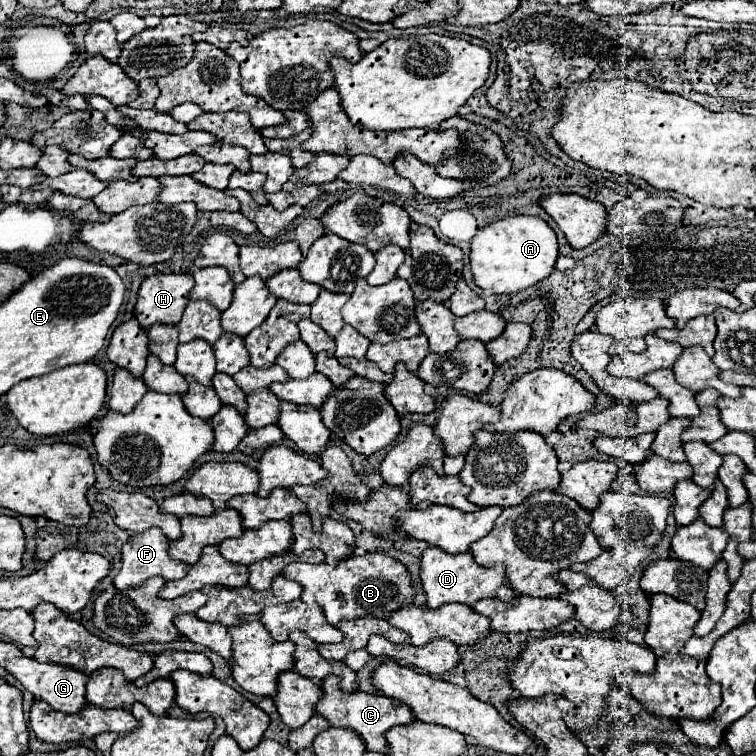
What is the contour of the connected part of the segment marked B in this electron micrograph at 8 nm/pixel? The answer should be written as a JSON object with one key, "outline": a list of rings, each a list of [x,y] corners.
{"outline":[[[367,552],[361,556],[349,556],[341,560],[337,566],[321,564],[303,564],[293,562],[283,570],[283,576],[295,580],[303,586],[301,600],[309,604],[317,604],[327,622],[339,626],[343,620],[355,618],[389,618],[403,606],[413,604],[415,600],[415,586],[411,572],[397,560],[389,558],[383,552]]]}

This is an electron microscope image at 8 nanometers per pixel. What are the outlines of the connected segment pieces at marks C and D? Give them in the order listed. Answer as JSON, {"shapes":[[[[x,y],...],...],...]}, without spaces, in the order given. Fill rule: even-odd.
{"shapes":[[[[329,676],[327,680],[321,682],[321,688],[323,688],[323,698],[321,702],[317,702],[317,712],[331,724],[331,726],[337,726],[337,728],[351,728],[355,730],[369,752],[383,752],[387,754],[389,752],[389,744],[385,740],[385,732],[393,726],[405,726],[405,724],[411,724],[415,720],[413,712],[401,704],[397,698],[389,698],[389,696],[383,696],[383,694],[367,694],[367,692],[353,692],[353,694],[347,694],[339,688],[337,684],[337,676]]],[[[429,546],[421,556],[421,584],[427,594],[427,606],[439,608],[443,604],[465,604],[475,606],[483,598],[499,598],[507,606],[517,602],[517,594],[505,580],[503,568],[483,568],[479,566],[469,552],[463,554],[447,554],[441,548]]]]}

